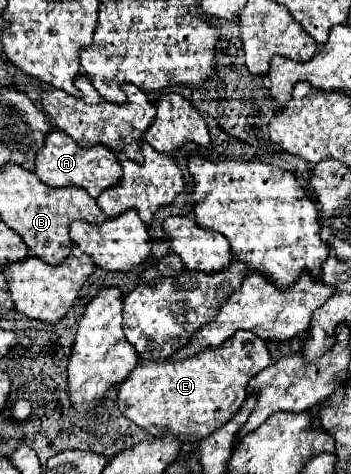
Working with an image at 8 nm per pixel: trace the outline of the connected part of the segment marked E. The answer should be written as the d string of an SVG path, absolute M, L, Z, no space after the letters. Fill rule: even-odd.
M237 330L221 348L207 348L185 360L147 360L119 384L117 406L121 414L145 428L151 436L173 434L195 444L221 428L245 402L247 384L271 364L265 340L253 332Z

